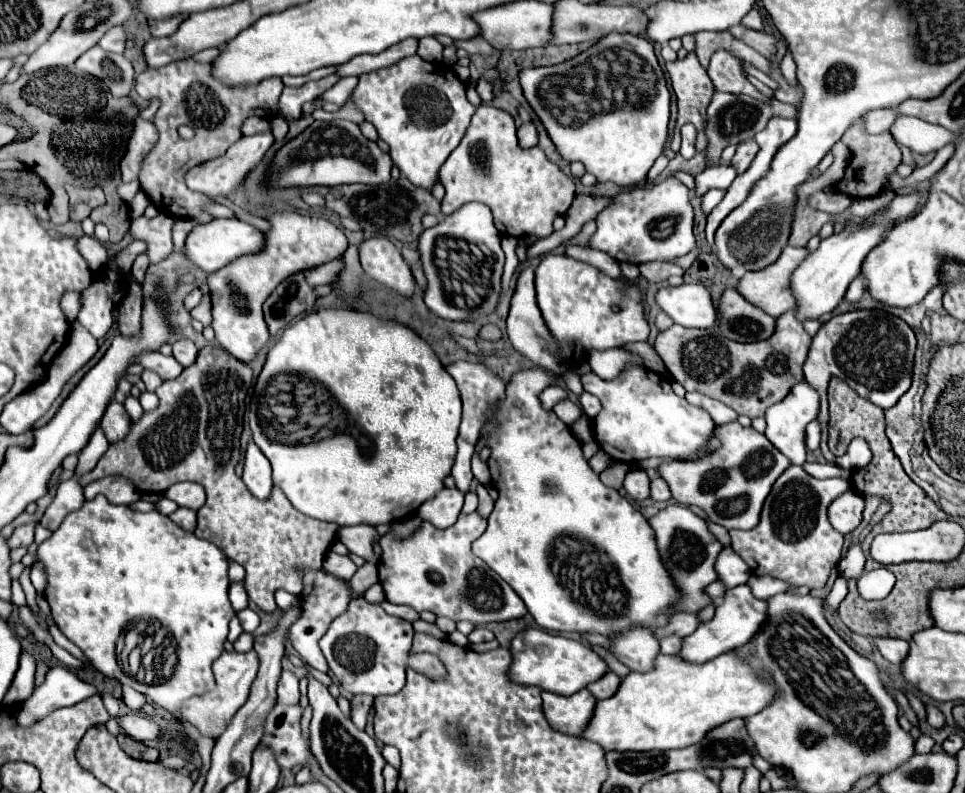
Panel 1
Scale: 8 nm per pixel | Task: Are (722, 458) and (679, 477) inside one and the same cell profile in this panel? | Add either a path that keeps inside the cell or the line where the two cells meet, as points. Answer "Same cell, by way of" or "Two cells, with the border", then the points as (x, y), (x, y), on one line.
Same cell, by way of (700, 470)

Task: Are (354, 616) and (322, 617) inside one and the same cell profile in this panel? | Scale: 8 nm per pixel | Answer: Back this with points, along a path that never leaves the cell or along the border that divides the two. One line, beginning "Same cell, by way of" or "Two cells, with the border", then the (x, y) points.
Two cells, with the border (329, 671), (329, 666), (320, 648), (319, 641), (328, 631), (330, 624), (347, 610), (349, 603), (353, 599)

